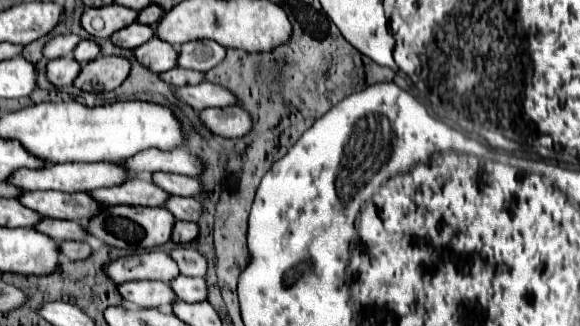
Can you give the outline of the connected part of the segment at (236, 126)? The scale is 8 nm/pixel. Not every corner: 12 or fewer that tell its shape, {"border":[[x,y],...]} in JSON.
{"border":[[212,107],[204,125],[222,137],[244,137],[252,117],[244,107]]}

